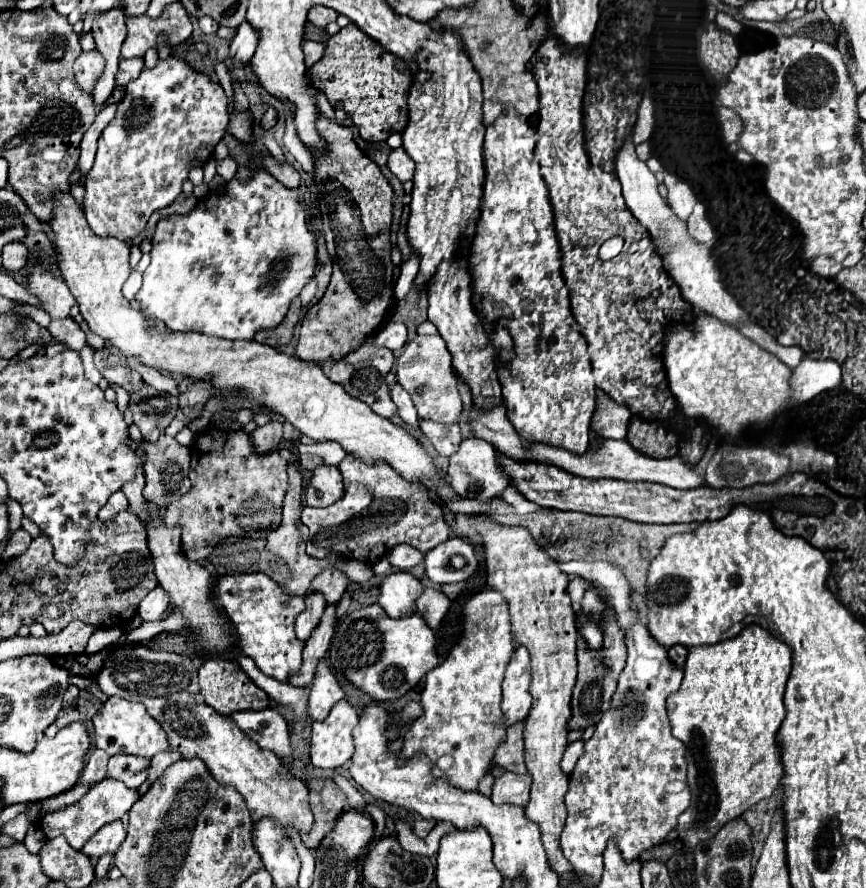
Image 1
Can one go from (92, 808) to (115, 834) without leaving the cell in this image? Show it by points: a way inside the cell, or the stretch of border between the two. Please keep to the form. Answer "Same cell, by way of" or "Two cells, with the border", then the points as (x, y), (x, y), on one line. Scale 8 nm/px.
Two cells, with the border (82, 850), (82, 847), (84, 847), (84, 845), (101, 828), (104, 828), (104, 825), (109, 825), (112, 824), (114, 821), (122, 820)

